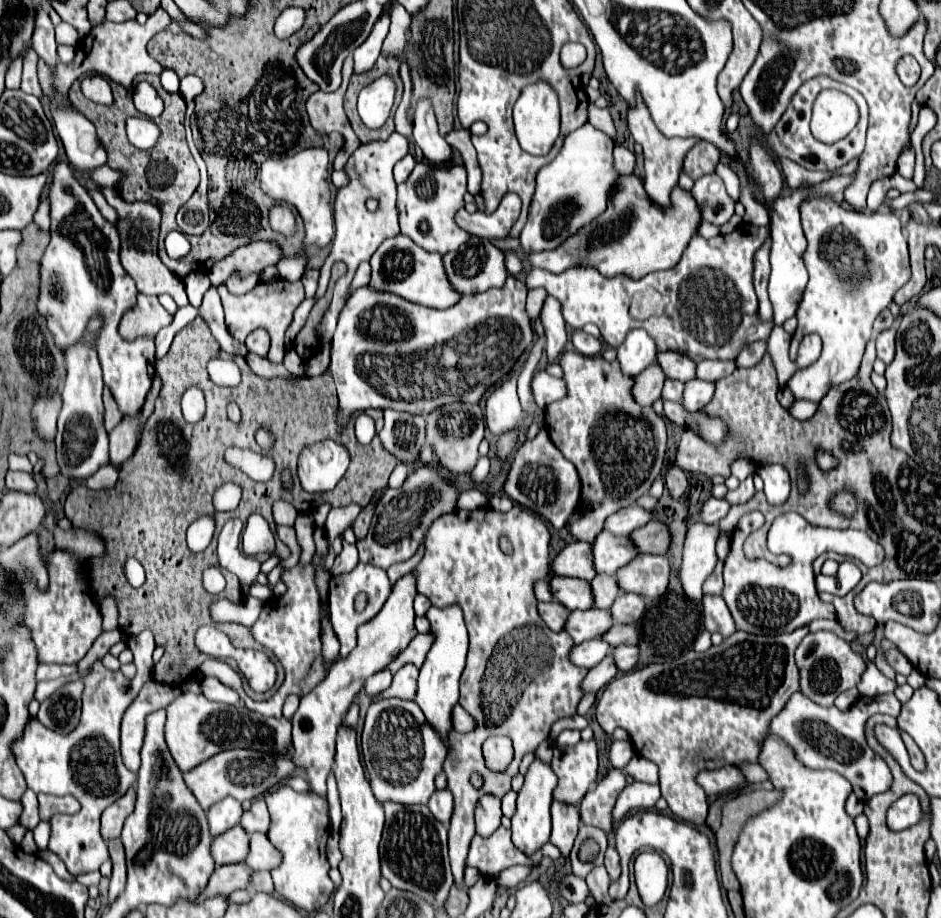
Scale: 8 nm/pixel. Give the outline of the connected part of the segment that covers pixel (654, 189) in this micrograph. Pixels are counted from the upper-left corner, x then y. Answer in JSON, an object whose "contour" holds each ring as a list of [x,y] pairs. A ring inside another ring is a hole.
{"contour":[[[636,92],[636,106],[628,108],[628,130],[632,134],[632,138],[642,146],[644,150],[644,188],[648,192],[648,196],[652,198],[654,204],[668,208],[670,206],[670,192],[672,188],[678,184],[680,172],[682,172],[682,160],[686,156],[686,152],[698,142],[694,138],[666,138],[662,132],[658,132],[658,128],[654,126],[648,108],[644,106],[640,94]]]}

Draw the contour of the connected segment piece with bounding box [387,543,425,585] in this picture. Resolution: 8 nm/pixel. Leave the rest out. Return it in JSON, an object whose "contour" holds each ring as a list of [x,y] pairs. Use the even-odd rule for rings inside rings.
{"contour":[[[422,543],[412,558],[405,562],[392,565],[387,570],[387,575],[391,584],[394,585],[398,579],[407,574],[409,571],[412,571],[415,566],[421,561],[424,552],[425,544]]]}

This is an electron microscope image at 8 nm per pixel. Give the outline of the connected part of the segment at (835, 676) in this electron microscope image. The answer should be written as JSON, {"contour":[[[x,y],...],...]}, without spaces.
{"contour":[[[818,630],[816,634],[804,636],[804,640],[798,644],[798,650],[794,652],[794,658],[800,670],[800,692],[822,706],[832,706],[836,696],[854,688],[866,670],[864,656],[854,652],[850,644],[832,630]]]}

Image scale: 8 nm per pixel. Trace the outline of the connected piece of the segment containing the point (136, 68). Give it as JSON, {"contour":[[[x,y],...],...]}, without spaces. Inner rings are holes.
{"contour":[[[158,8],[154,14],[150,14],[148,22],[142,26],[138,24],[136,20],[128,20],[128,22],[120,22],[120,24],[114,24],[114,22],[102,22],[102,26],[94,26],[90,30],[90,34],[86,38],[80,40],[78,48],[76,48],[76,56],[70,64],[62,64],[58,62],[56,64],[56,70],[52,72],[42,60],[40,60],[40,66],[38,66],[38,78],[40,78],[40,84],[42,84],[42,90],[44,94],[50,98],[50,94],[54,90],[62,92],[64,96],[68,94],[68,88],[72,86],[74,82],[74,76],[82,76],[82,74],[88,74],[88,72],[96,72],[96,74],[102,74],[114,82],[120,83],[127,89],[130,89],[134,76],[138,74],[160,74],[162,72],[162,66],[148,56],[146,52],[146,44],[148,40],[158,34],[160,30],[164,30],[166,26],[170,24],[170,16],[164,8]]]}

